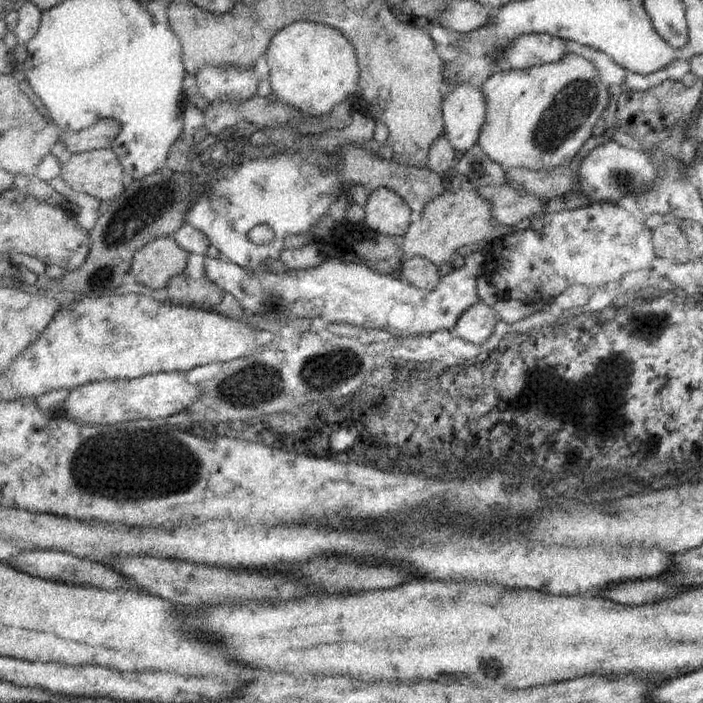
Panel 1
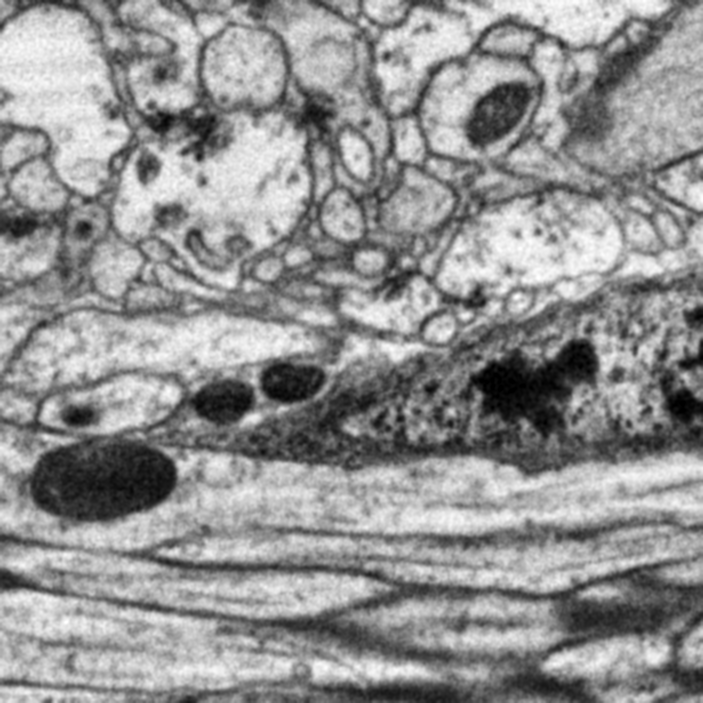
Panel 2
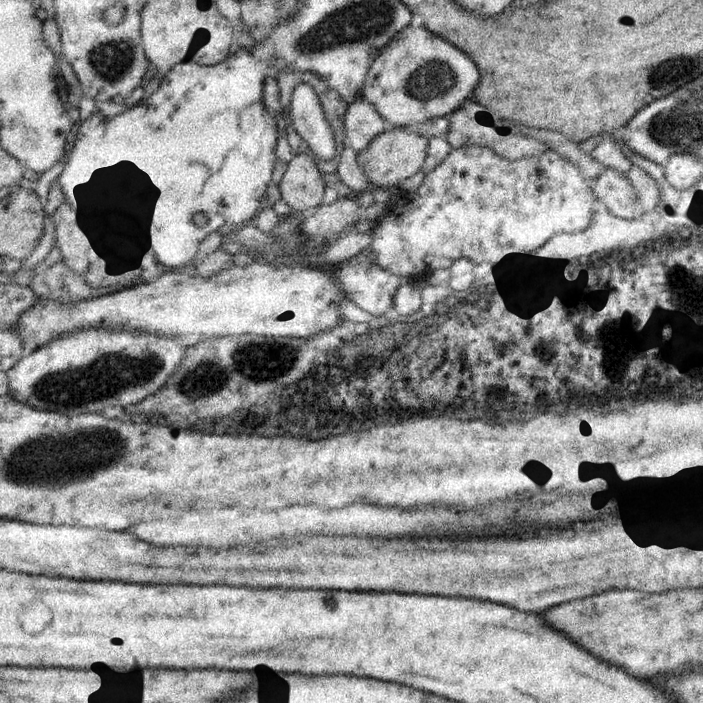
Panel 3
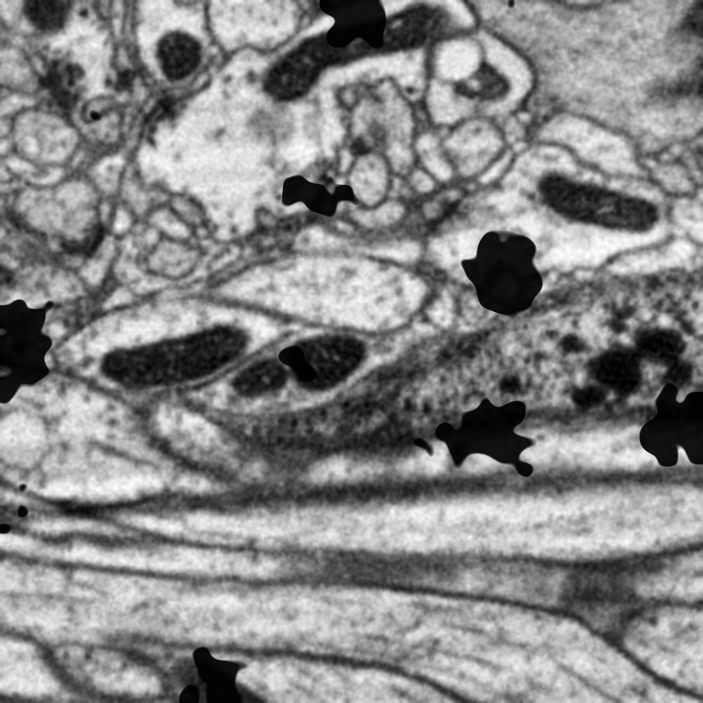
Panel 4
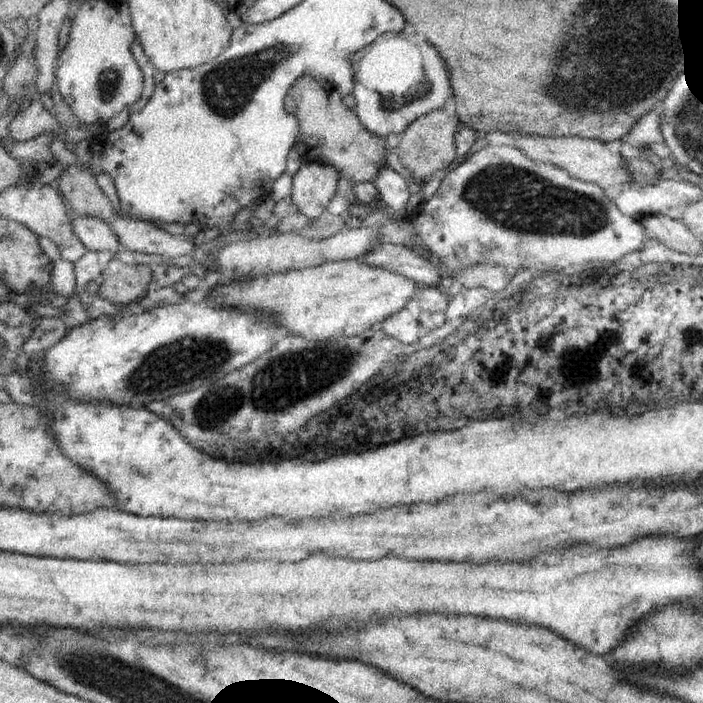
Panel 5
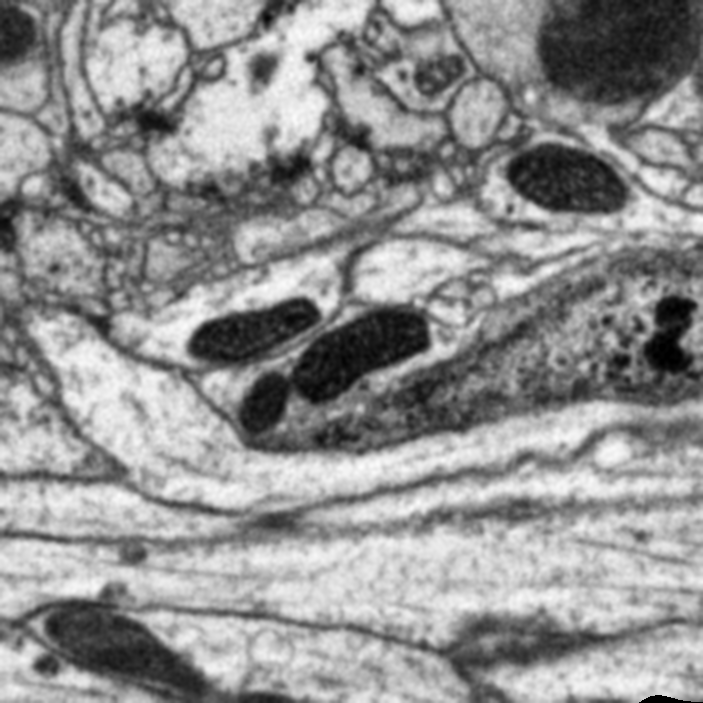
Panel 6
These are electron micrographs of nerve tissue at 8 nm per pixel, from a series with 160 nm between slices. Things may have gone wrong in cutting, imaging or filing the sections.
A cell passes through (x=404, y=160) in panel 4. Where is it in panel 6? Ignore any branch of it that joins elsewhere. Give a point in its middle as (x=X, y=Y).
(x=376, y=118)

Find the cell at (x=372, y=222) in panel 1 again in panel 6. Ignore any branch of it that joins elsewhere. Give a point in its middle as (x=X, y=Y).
(x=353, y=168)

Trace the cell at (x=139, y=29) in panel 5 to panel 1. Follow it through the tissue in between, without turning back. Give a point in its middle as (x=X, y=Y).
(x=314, y=68)

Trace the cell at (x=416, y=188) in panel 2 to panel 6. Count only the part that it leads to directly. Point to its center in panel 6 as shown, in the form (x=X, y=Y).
(x=481, y=107)

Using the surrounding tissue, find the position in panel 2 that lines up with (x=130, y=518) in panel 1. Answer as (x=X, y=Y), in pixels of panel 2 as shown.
(x=101, y=531)

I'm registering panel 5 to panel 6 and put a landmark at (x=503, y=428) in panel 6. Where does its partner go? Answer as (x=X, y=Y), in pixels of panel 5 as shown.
(x=466, y=449)

